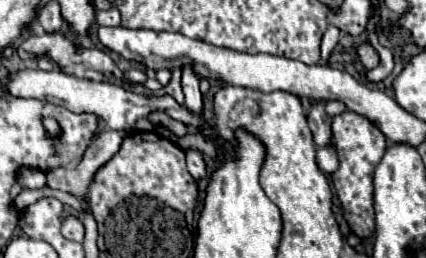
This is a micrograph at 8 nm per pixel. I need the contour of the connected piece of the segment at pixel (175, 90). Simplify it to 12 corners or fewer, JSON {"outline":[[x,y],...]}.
{"outline":[[173,69],[171,85],[154,92],[156,96],[171,95],[179,105],[185,103],[181,91],[181,69]]}

